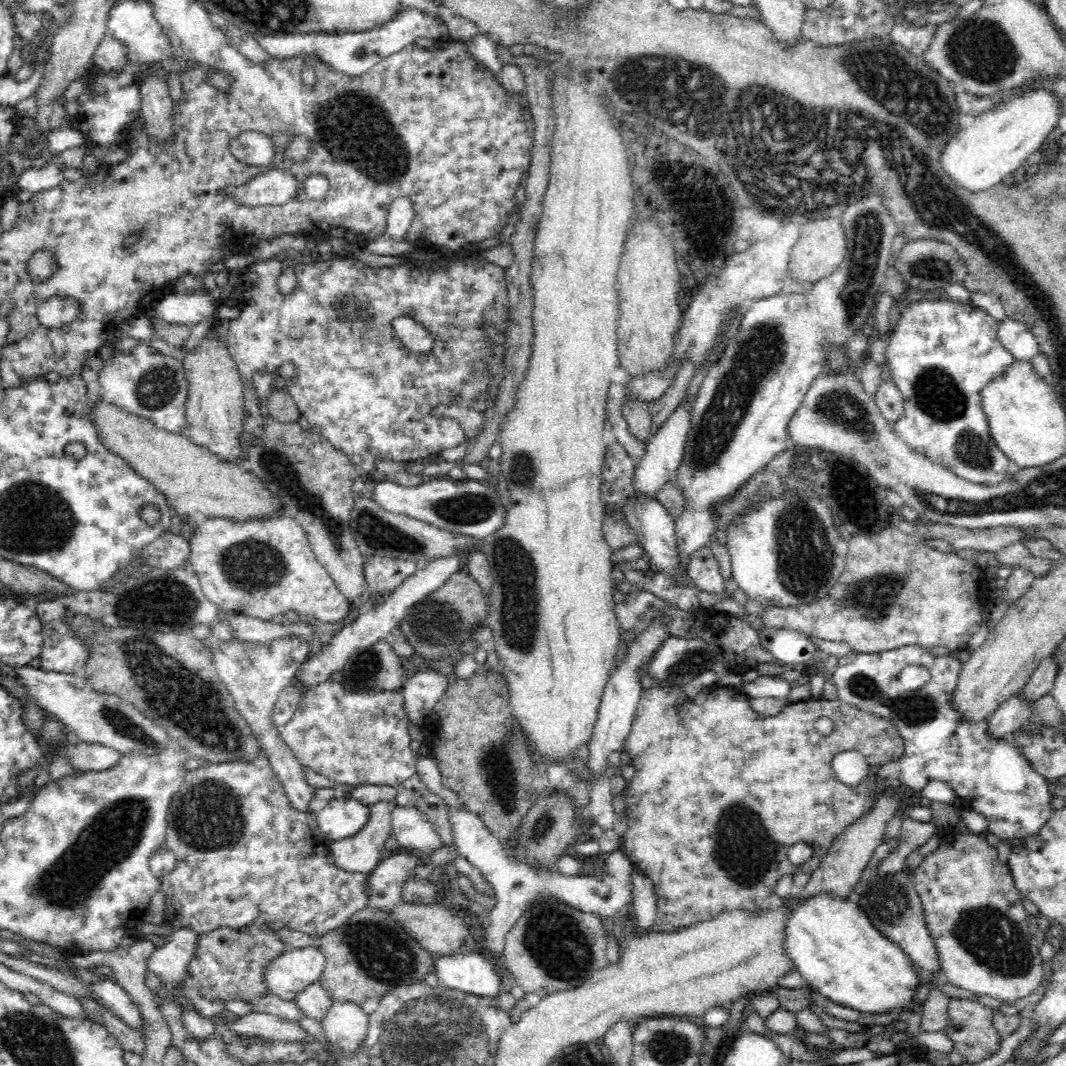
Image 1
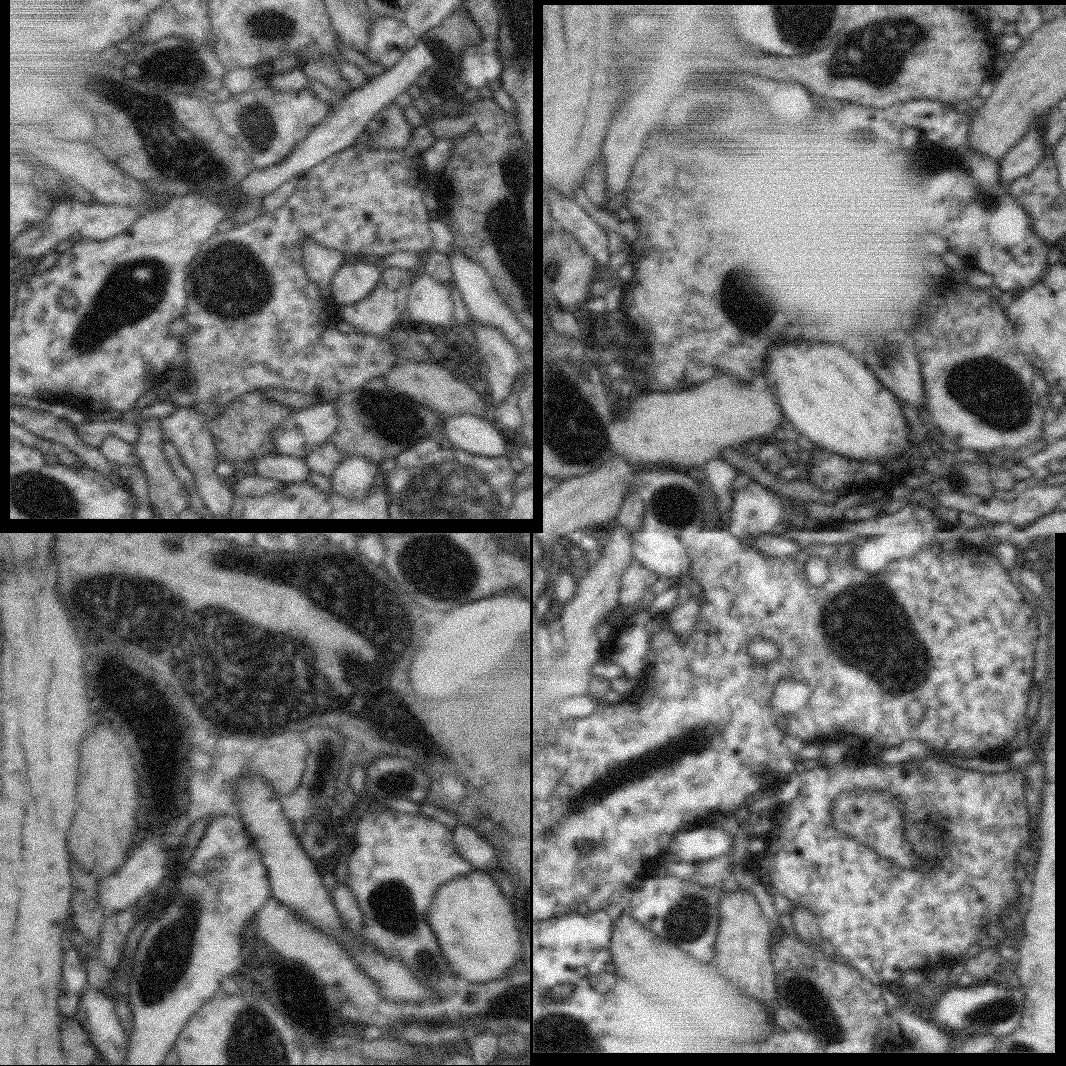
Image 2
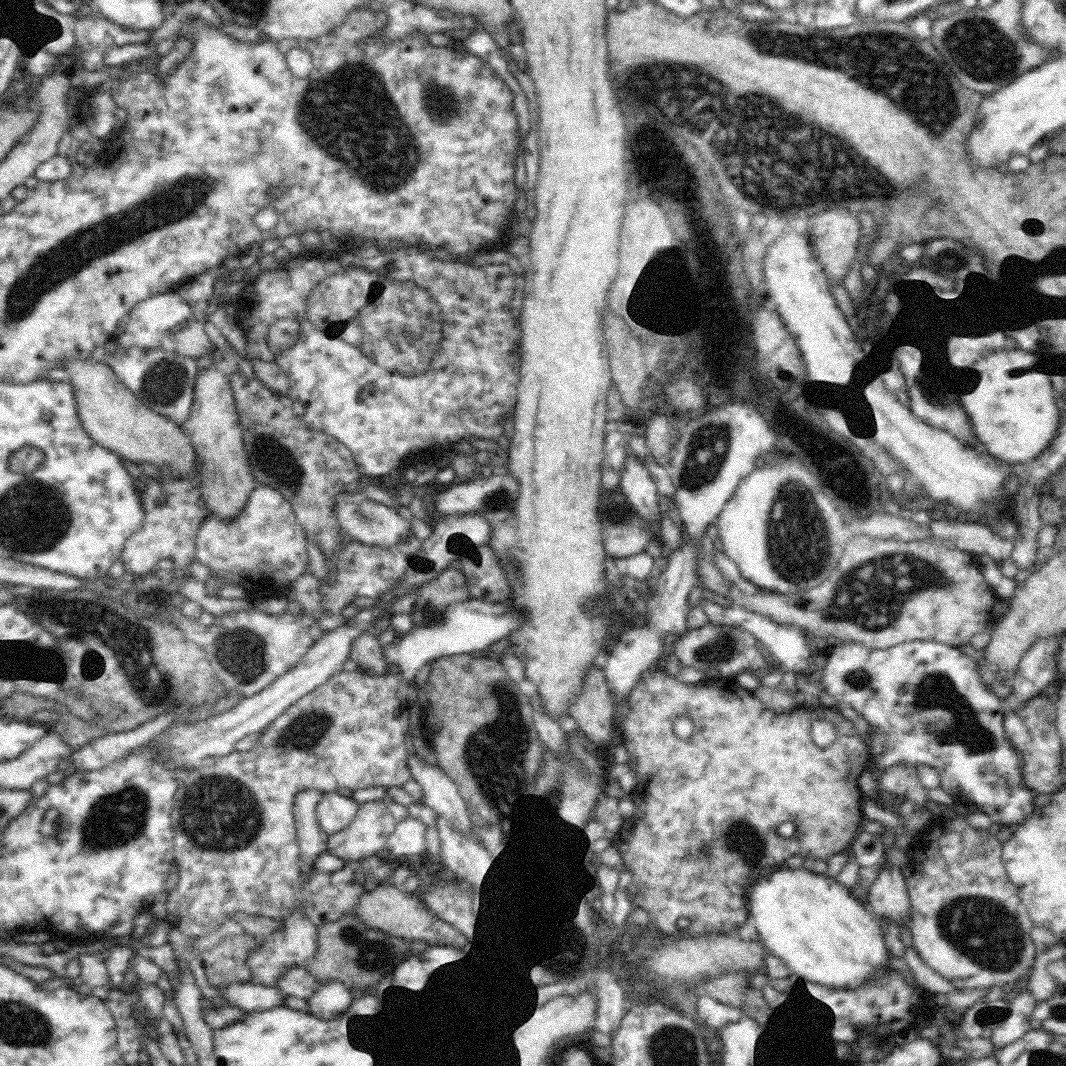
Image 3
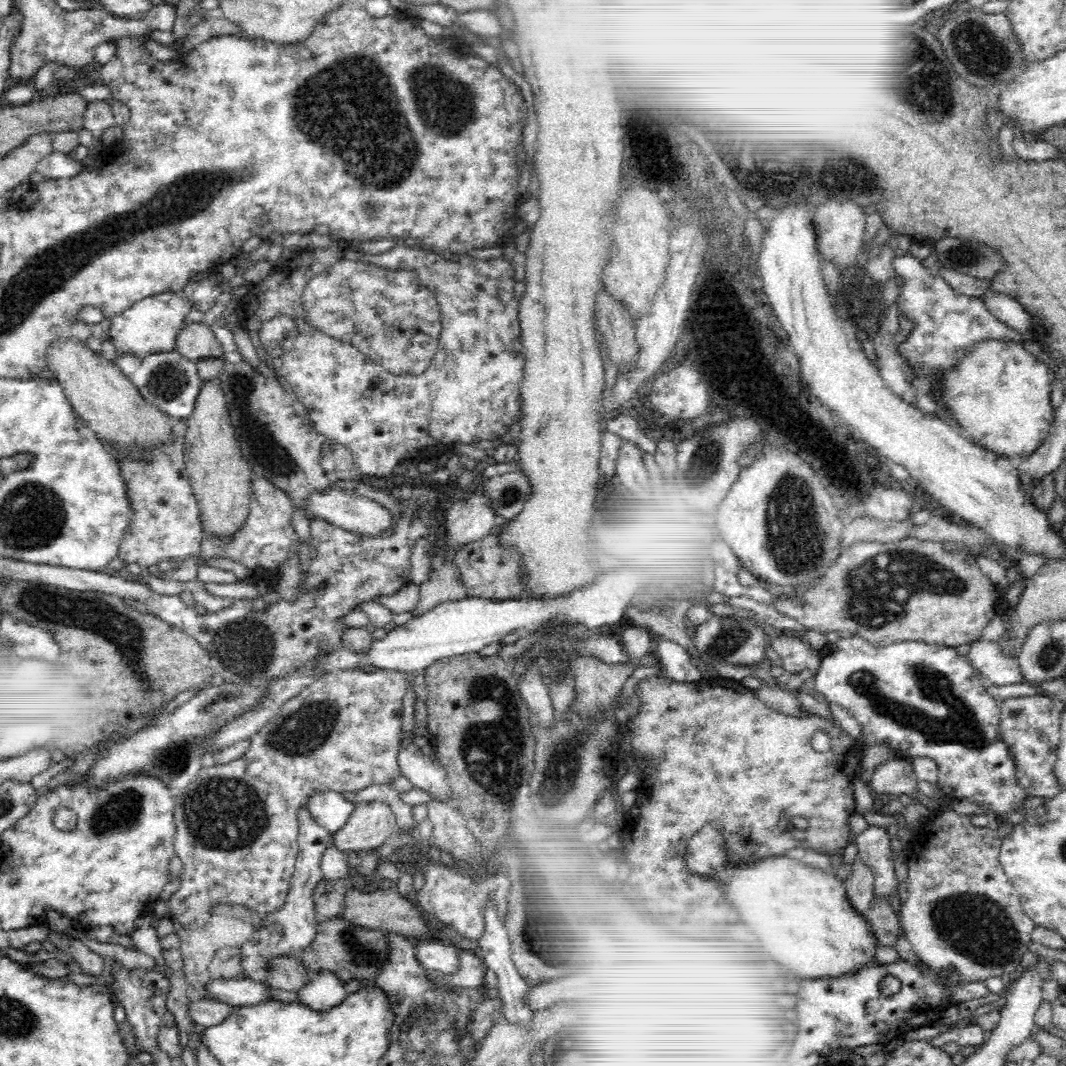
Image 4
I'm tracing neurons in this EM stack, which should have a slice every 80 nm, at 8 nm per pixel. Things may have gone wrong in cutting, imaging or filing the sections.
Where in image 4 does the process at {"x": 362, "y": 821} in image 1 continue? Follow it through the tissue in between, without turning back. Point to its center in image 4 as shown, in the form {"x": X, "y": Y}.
{"x": 330, "y": 810}

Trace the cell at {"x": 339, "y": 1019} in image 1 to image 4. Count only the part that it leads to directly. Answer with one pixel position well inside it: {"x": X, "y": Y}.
{"x": 326, "y": 991}

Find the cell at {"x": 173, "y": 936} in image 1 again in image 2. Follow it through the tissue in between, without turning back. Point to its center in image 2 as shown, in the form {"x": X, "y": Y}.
{"x": 188, "y": 429}

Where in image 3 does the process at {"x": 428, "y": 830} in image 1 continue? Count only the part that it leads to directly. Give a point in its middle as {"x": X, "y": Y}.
{"x": 409, "y": 838}

